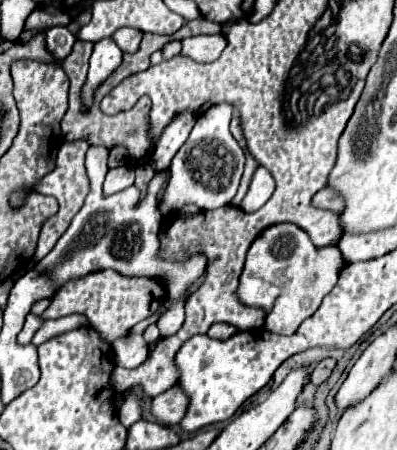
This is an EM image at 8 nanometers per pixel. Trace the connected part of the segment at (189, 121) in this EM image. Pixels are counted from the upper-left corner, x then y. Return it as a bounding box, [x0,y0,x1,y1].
[149,112,195,170]

